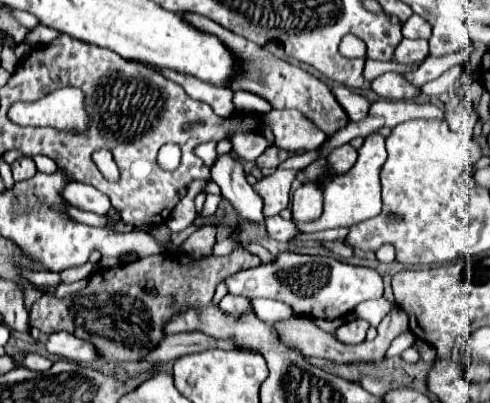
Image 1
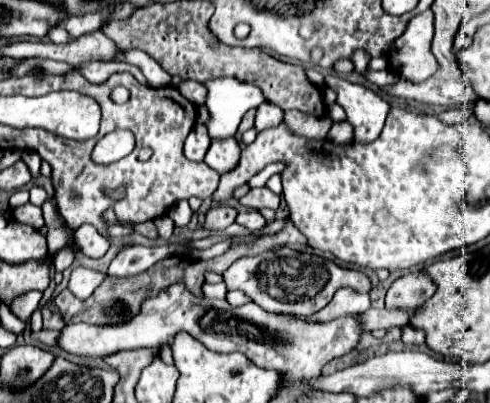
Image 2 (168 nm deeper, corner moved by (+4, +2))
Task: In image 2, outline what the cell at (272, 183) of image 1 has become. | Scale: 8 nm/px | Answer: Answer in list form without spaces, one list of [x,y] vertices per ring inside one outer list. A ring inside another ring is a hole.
[[[261,187],[261,189],[249,189],[247,195],[243,195],[239,199],[241,205],[245,205],[247,209],[263,209],[263,207],[269,207],[269,209],[277,209],[279,207],[279,195],[275,195],[271,189],[267,187]]]

